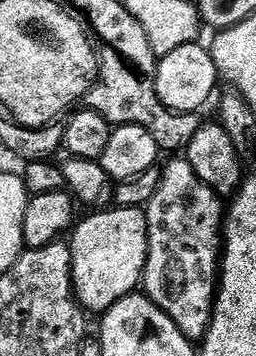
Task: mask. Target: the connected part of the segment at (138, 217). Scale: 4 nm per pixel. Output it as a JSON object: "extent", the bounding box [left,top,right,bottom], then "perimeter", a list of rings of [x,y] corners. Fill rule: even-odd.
{"extent":[69,206,147,316],"perimeter":[[[137,206],[108,208],[86,216],[88,218],[74,227],[69,238],[71,279],[75,301],[84,311],[99,316],[117,304],[117,300],[140,289],[147,259],[147,216]]]}

